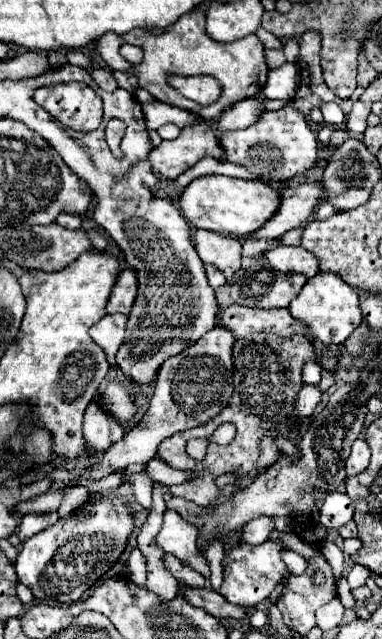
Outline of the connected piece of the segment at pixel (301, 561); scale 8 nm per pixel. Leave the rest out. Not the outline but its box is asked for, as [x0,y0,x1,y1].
[282,551,306,575]

